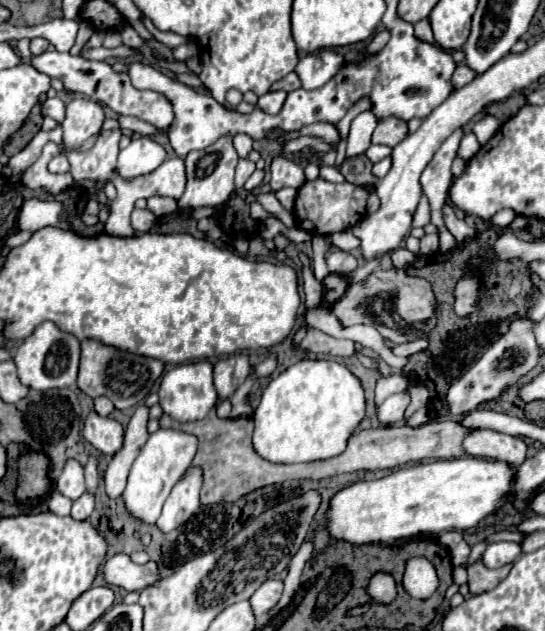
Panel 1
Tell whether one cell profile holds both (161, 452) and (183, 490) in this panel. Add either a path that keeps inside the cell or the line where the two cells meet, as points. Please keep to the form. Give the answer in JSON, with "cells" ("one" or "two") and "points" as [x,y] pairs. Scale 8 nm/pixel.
{"cells":"two","points":[[155,526],[158,517],[161,515],[164,503],[174,485],[180,481],[191,466]]}

